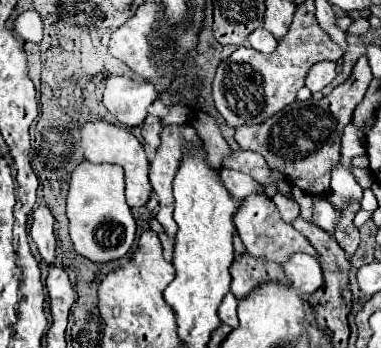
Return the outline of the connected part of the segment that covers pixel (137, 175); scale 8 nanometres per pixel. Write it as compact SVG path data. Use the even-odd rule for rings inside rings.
M103 120L87 122L87 124L81 126L81 148L83 148L85 160L89 160L89 162L115 162L115 164L123 166L123 170L125 170L125 198L127 198L127 204L131 208L145 206L145 202L149 200L149 196L153 192L151 184L149 184L149 178L147 178L149 160L145 156L143 144L127 128L121 128L121 126L103 122Z

